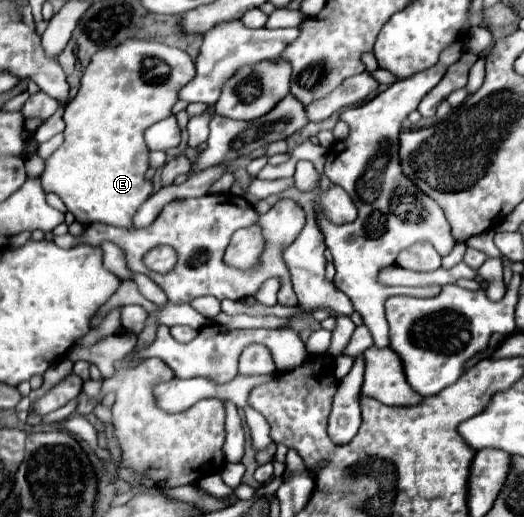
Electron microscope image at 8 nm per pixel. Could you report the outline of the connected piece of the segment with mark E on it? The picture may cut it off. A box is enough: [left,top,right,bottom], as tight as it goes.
[41,38,195,228]

